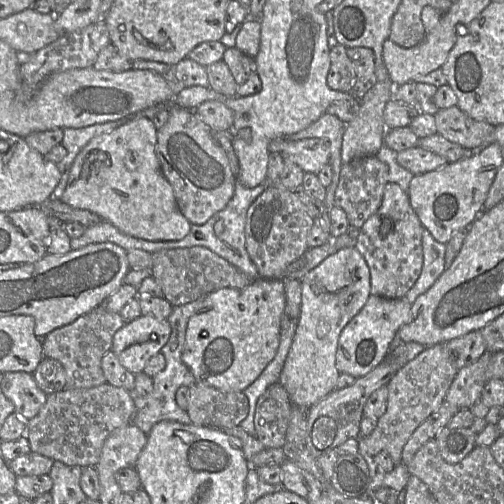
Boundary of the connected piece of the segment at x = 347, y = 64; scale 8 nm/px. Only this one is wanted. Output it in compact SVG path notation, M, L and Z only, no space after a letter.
M341 44L331 47L330 61L327 85L333 90L351 92L356 72L351 59L347 55L347 47Z

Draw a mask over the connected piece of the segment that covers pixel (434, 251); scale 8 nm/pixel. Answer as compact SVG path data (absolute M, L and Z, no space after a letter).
M425 229L422 232L422 248L423 248L423 267L421 274L412 288L407 292L405 298L412 304L416 298L425 293L439 278L445 270L445 251L446 245L440 243Z

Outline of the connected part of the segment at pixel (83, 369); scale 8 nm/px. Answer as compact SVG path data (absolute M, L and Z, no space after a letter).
M98 306L74 322L56 328L42 339L43 355L45 358L57 360L66 372L67 388L92 388L106 383L101 361L103 356L111 351L114 334L123 327L120 313L107 311Z

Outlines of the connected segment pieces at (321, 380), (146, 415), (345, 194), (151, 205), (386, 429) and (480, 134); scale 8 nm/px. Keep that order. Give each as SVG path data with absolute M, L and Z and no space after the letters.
M355 246L346 247L326 257L300 281L301 310L278 382L286 389L294 406L309 409L337 388L340 375L336 366L339 337L371 295L370 270Z
M197 299L173 308L172 313L167 318L171 326L171 334L169 340L161 349L162 354L165 356L166 366L162 371L152 377L153 391L151 394L147 396L138 396L132 393L136 407L136 413L132 424L136 425L145 434L148 434L156 423L164 420L175 421L186 425L192 424L187 412L177 405L175 394L181 386L190 387L196 382L195 377L182 361L182 352L185 344L188 321L191 316L201 308L201 300L202 299Z
M375 155L365 156L342 165L339 183L335 192L335 206L343 209L349 224L360 229L366 220L379 209L385 186L388 182L389 168Z
M146 117L128 121L116 129L94 137L78 153L70 170L66 188L60 200L67 205L97 214L119 231L148 241L181 240L187 236L191 223L178 208L174 190L162 173L155 149L157 128Z
M445 343L426 347L403 365L386 385L388 403L385 413L377 419L373 432L362 438L368 454L374 457L381 451L387 451L395 465L400 465L404 445L417 427L445 401L446 393L458 370Z
M457 106L438 110L434 117L437 134L471 151L478 150L495 130L495 126L472 119Z

